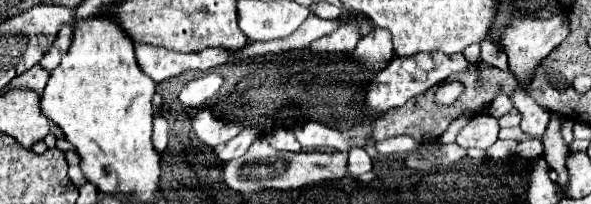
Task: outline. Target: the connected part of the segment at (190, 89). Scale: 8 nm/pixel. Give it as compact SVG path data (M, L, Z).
M212 71L190 81L180 92L178 98L187 108L203 108L211 98L219 94L223 78Z

